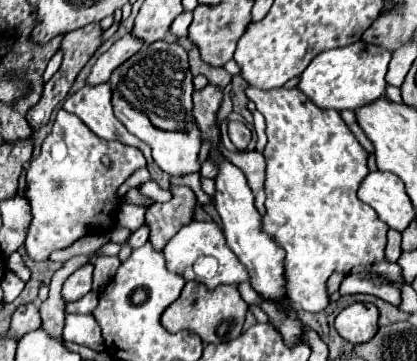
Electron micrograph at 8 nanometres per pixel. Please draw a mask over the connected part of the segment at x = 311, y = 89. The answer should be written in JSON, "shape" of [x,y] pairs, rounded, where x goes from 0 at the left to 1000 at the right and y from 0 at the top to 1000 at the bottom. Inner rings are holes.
{"shape":[[[859,111],[854,122],[763,150],[743,172],[743,183],[719,205],[719,227],[710,244],[729,255],[772,305],[787,305],[787,299],[844,305],[868,288],[887,288],[921,260],[926,249],[921,211],[926,211],[930,172],[935,172],[935,144]]]}

